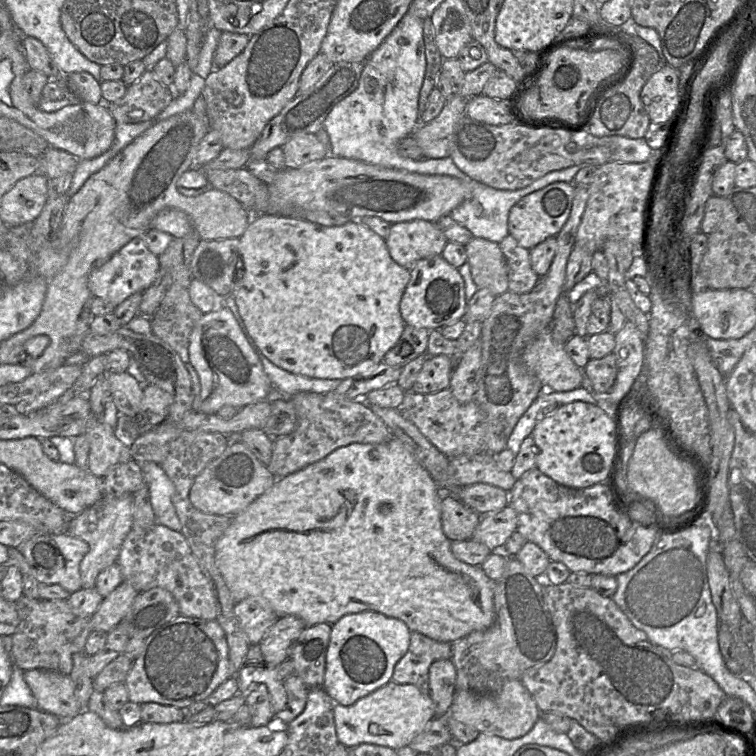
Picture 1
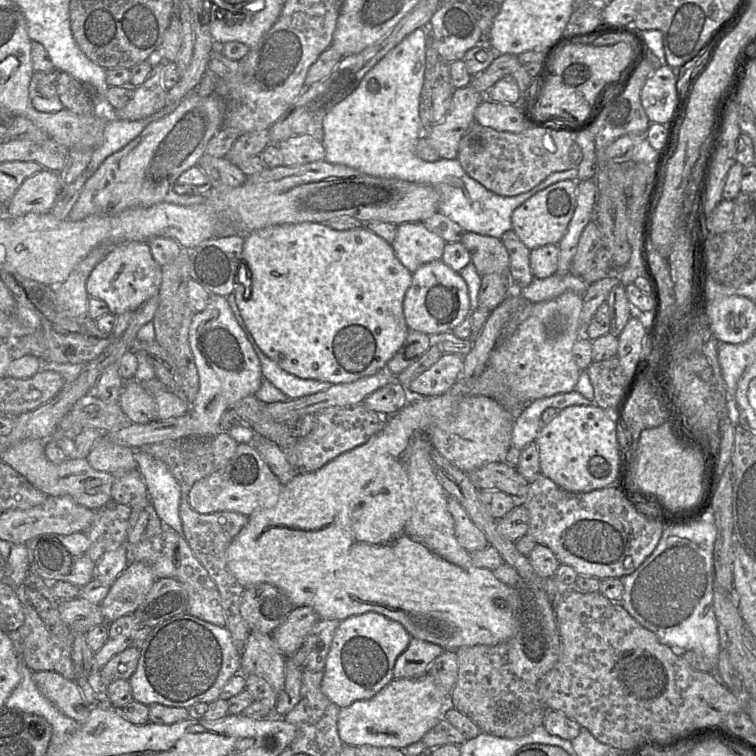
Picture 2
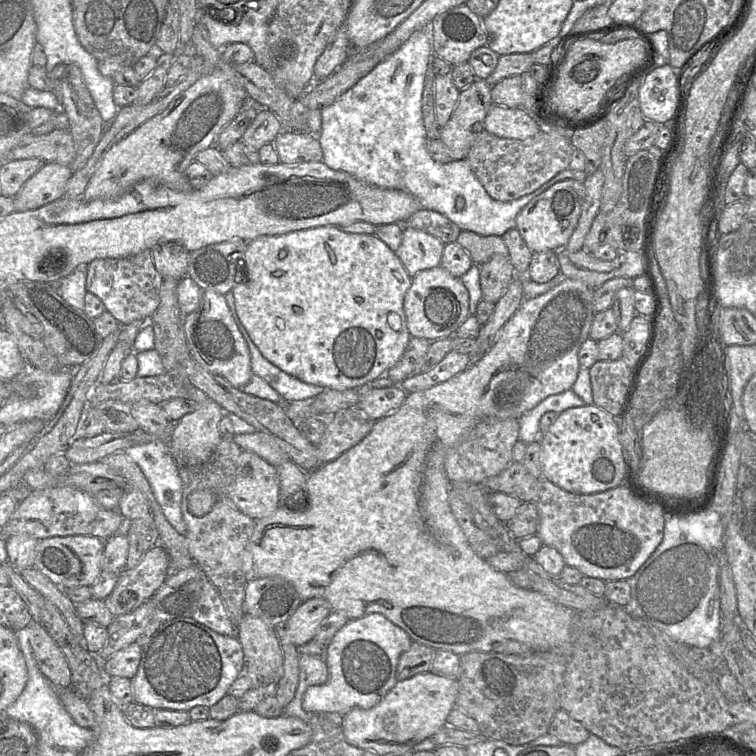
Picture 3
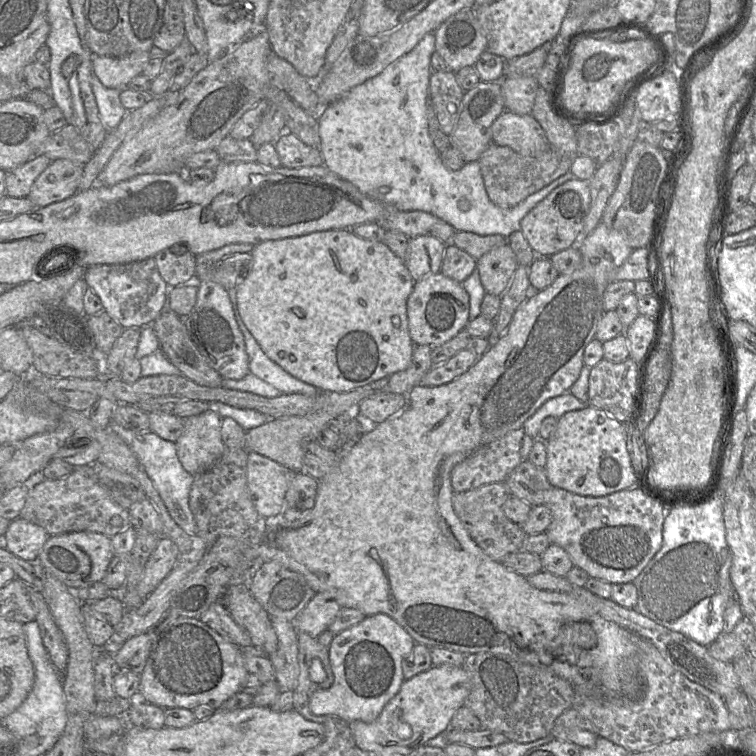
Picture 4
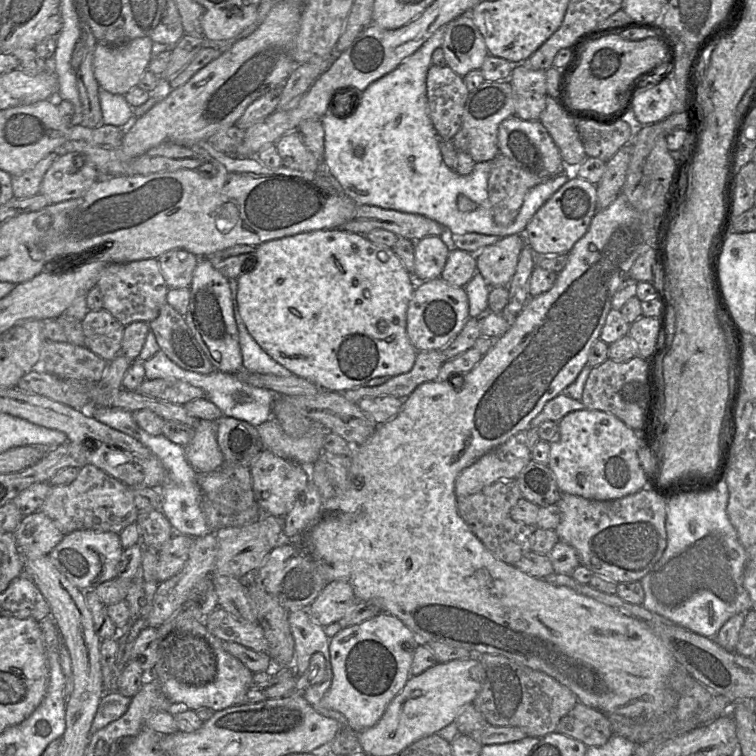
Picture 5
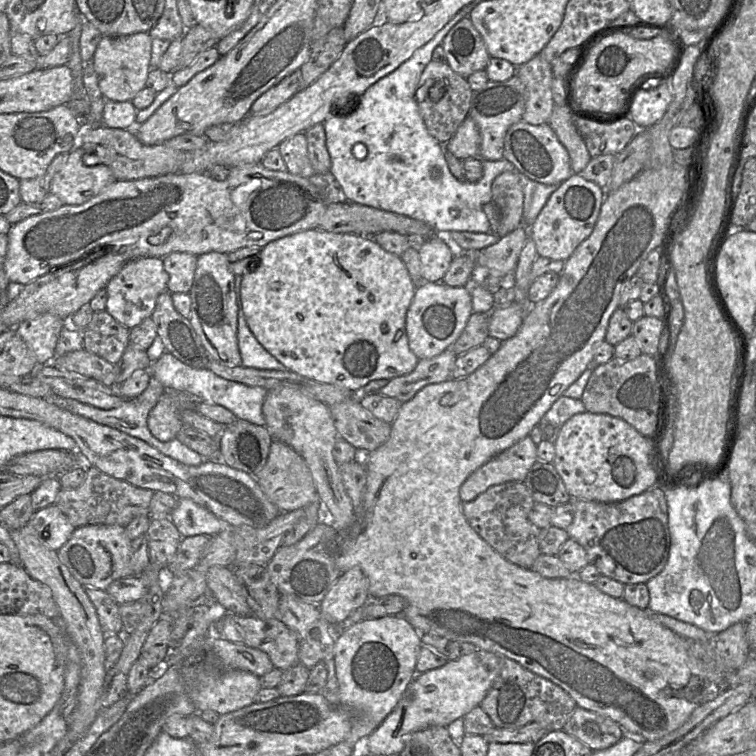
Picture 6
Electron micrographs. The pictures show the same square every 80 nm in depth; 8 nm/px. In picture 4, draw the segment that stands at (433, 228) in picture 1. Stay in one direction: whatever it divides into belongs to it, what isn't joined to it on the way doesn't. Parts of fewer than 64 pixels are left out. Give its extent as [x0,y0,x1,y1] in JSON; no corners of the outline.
[403,236,447,282]

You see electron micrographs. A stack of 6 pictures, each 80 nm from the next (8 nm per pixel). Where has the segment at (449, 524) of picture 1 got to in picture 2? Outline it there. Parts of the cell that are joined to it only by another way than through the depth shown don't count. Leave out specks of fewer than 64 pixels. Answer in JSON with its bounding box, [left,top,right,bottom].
[447,496,489,553]

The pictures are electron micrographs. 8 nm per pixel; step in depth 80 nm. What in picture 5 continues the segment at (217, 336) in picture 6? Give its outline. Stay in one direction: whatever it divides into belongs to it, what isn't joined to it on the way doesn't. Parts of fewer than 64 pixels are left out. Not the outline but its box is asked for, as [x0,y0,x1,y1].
[184,258,243,374]

